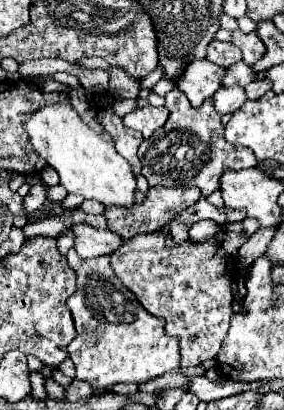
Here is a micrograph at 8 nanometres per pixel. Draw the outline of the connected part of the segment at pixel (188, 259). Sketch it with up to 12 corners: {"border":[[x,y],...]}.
{"border":[[226,223],[202,243],[156,231],[112,269],[180,339],[180,367],[214,359],[248,241]]}

